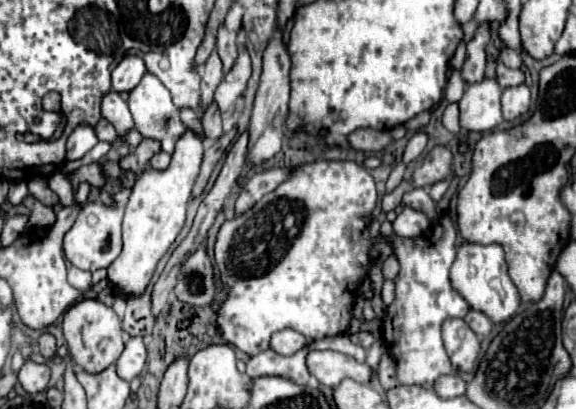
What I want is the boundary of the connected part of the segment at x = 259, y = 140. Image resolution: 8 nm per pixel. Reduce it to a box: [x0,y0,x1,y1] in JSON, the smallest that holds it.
[245,29,291,167]

